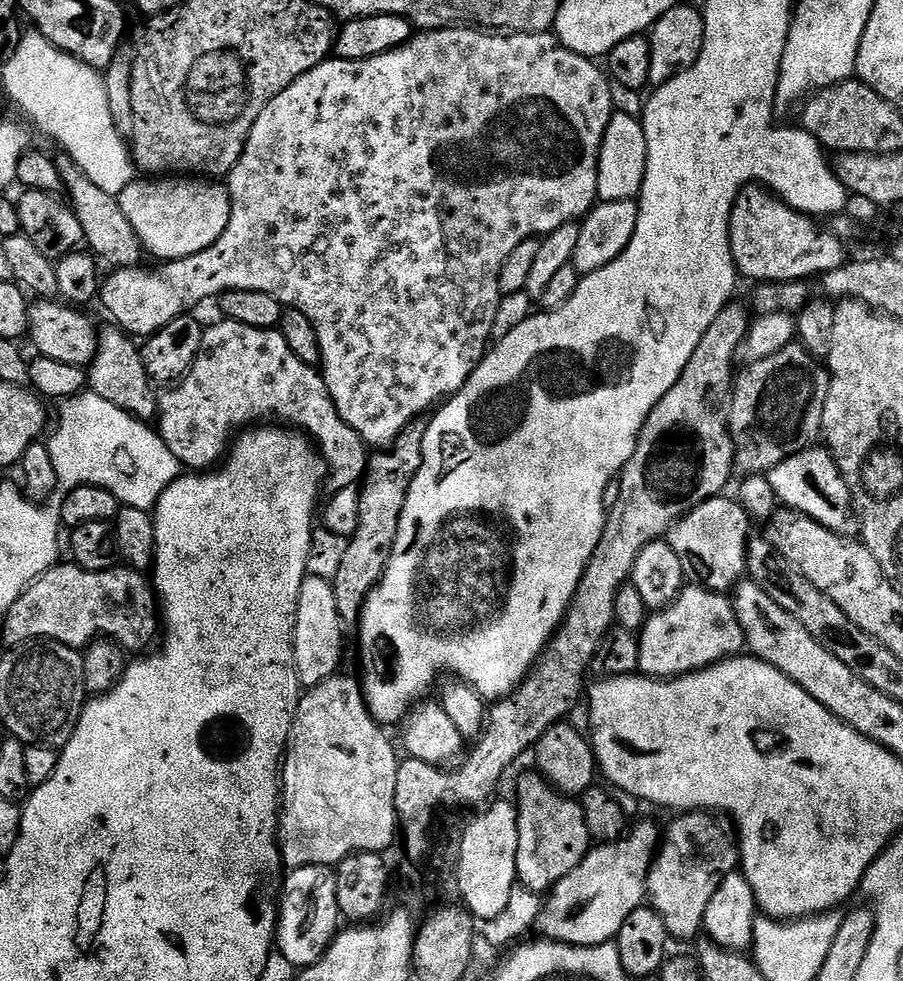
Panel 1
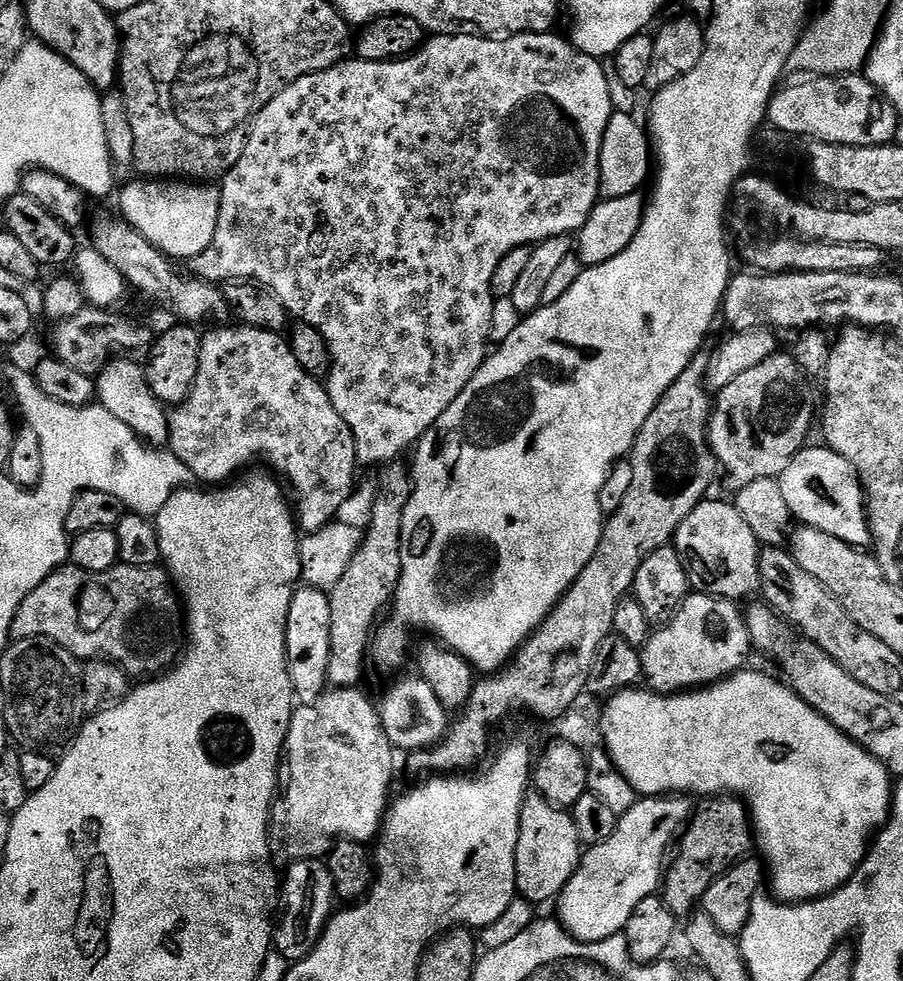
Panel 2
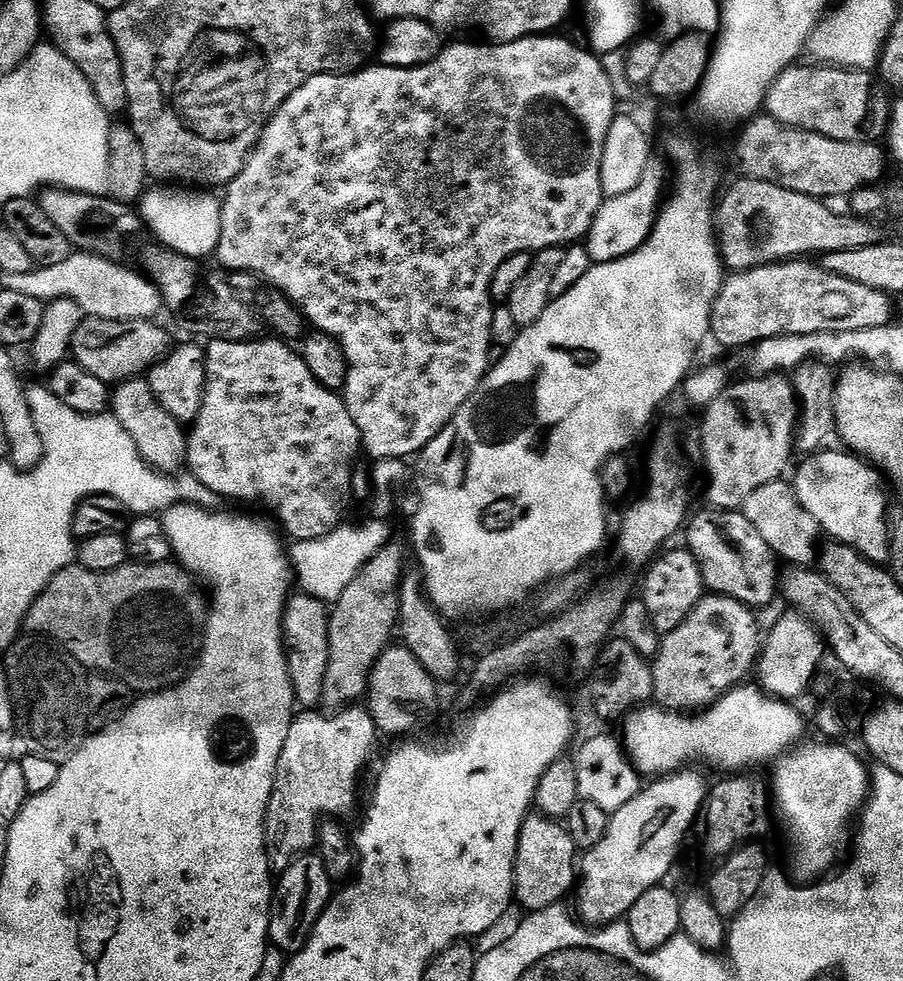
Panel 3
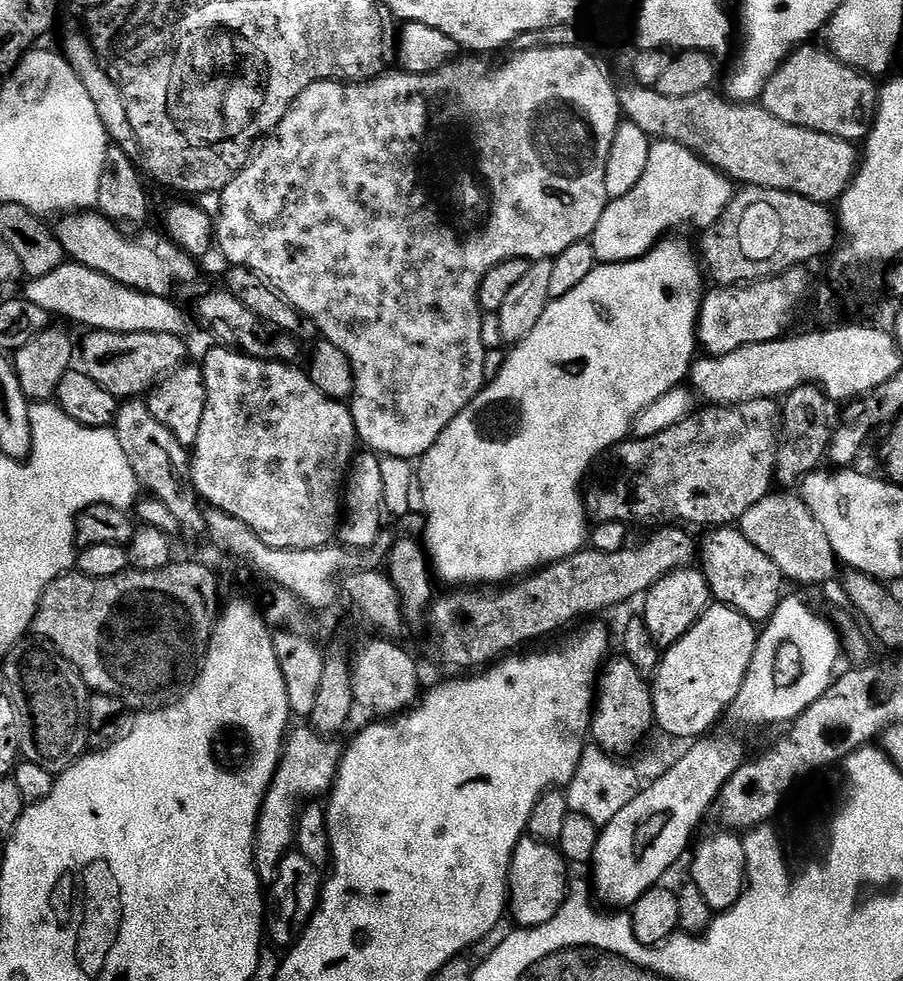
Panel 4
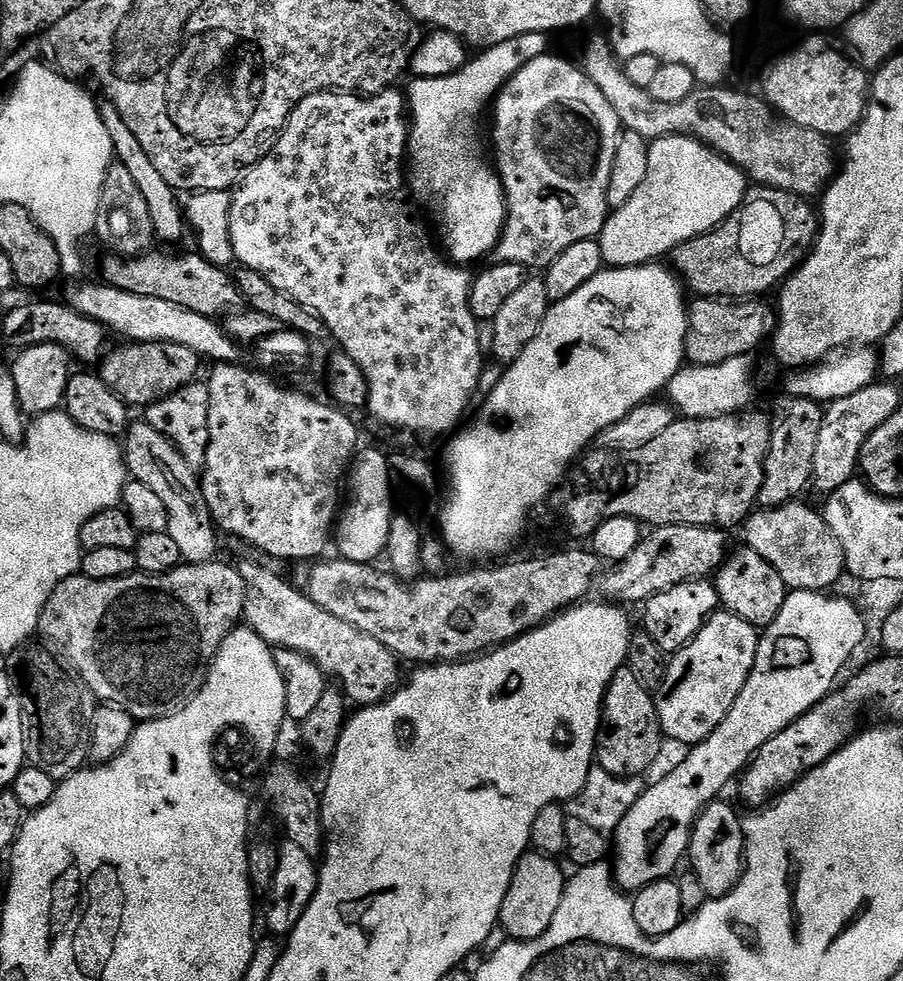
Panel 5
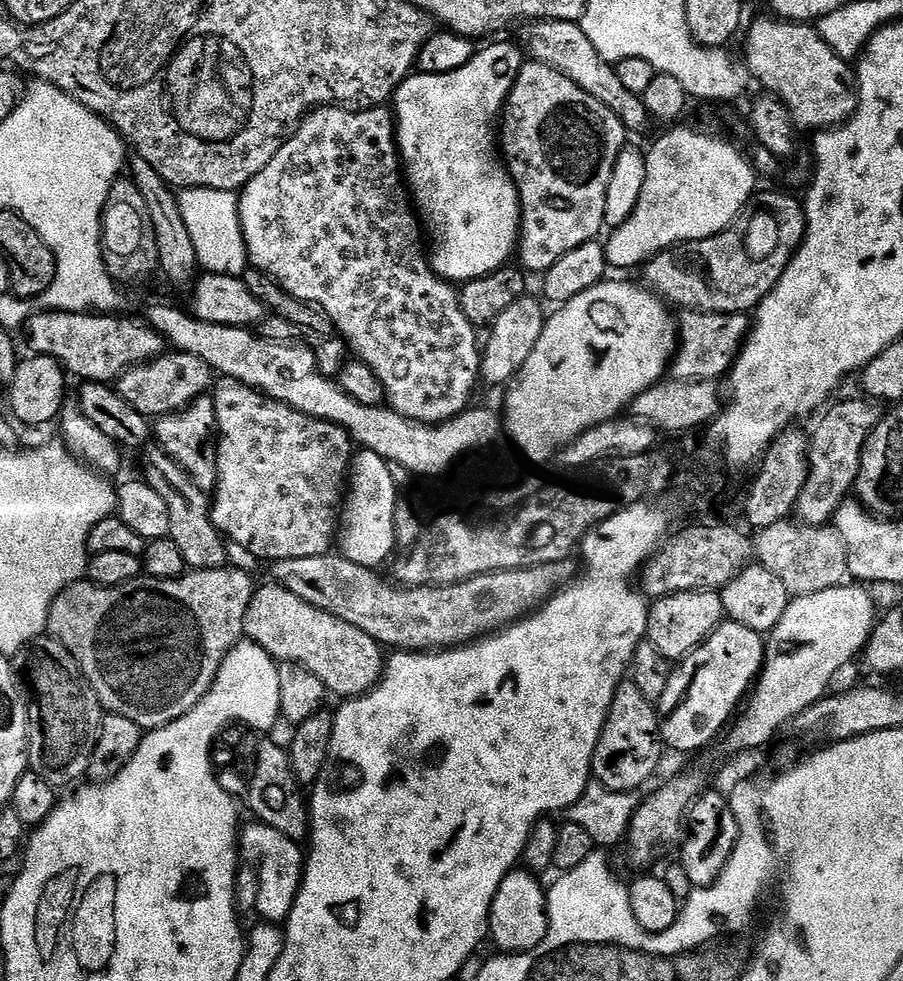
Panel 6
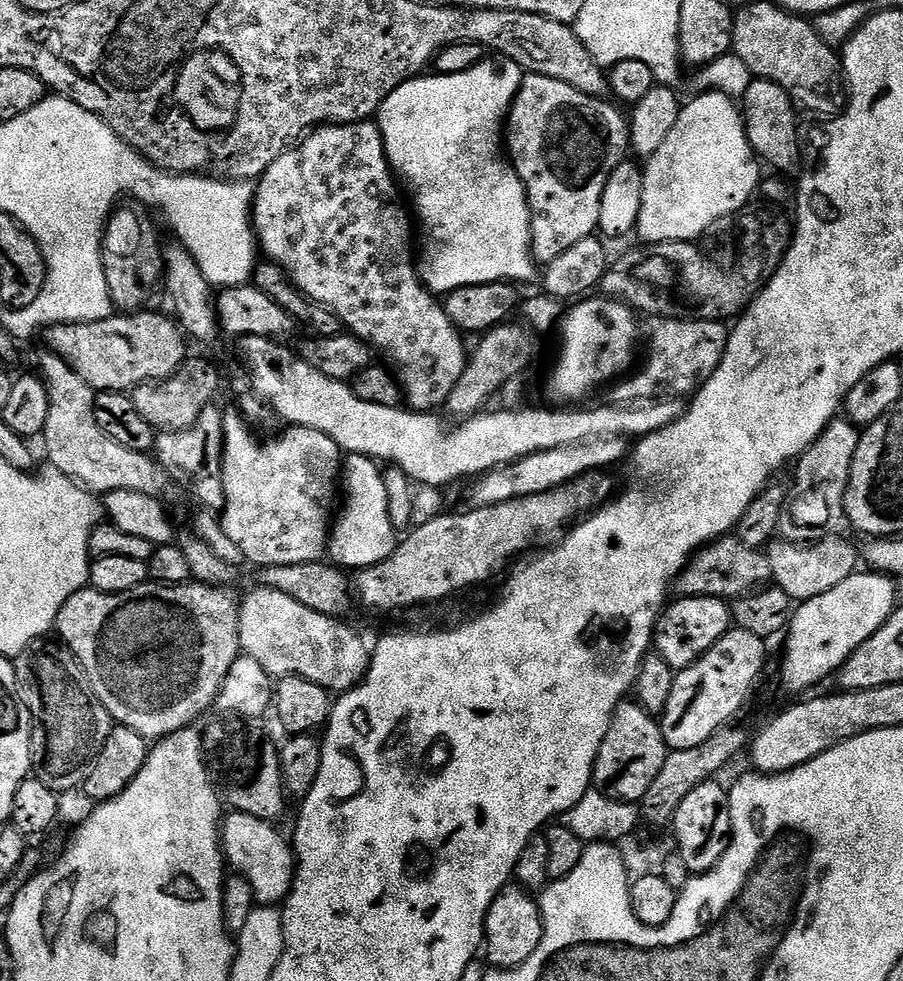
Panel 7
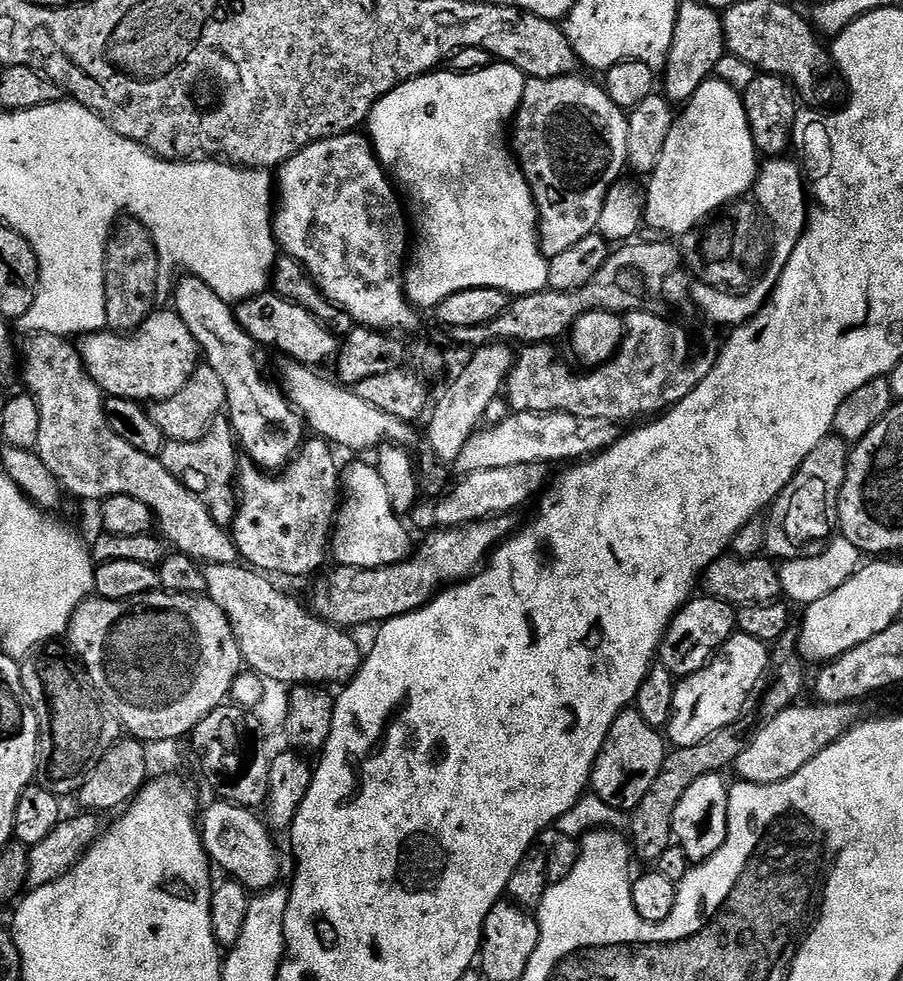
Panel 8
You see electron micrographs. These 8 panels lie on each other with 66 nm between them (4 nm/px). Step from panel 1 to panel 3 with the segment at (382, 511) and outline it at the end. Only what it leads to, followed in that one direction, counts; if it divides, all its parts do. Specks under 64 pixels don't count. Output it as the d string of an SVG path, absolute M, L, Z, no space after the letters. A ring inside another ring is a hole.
M388 544L372 560L365 563L363 569L354 578L346 590L331 605L328 618L328 661L326 662L326 678L322 686L322 704L328 710L343 710L355 705L356 700L368 691L368 679L376 660L389 647L392 632L397 631L398 617L400 614L400 593L398 591L404 572L404 552L396 545Z

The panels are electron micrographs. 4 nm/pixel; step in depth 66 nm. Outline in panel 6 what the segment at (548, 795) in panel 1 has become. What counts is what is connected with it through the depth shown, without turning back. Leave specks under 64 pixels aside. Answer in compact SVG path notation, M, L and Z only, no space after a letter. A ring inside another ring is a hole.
M514 870L498 886L488 915L488 936L504 954L534 950L548 933L548 894L535 875L527 870Z

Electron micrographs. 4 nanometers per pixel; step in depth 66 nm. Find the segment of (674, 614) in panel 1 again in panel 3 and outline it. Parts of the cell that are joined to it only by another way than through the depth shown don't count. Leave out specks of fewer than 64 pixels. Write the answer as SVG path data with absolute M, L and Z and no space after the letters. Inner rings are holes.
M705 595L698 606L688 615L686 622L678 630L663 637L660 651L651 661L652 694L659 707L677 714L684 714L687 708L703 710L716 703L721 696L743 685L748 671L755 669L762 651L762 636L756 633L756 620L753 609L728 596Z

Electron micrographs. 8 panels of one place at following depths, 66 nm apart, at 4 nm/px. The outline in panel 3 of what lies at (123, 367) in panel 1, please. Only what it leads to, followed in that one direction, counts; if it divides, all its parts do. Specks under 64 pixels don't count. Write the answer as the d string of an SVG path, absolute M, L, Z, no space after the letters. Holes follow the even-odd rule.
M147 379L125 380L115 385L110 396L110 414L115 422L125 430L138 458L152 470L160 474L175 473L183 463L187 453L187 437L183 427L170 419L165 411L156 406L156 400Z

